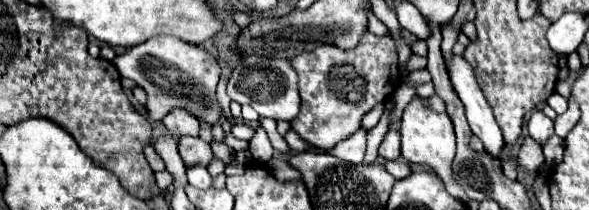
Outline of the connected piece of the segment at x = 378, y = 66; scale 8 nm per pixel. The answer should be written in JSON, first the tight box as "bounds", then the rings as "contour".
{"bounds":[290,31,398,151],"contour":[[[366,31],[358,47],[344,51],[334,45],[320,45],[310,53],[302,53],[292,59],[298,73],[298,87],[302,97],[302,109],[298,117],[290,121],[290,127],[316,149],[330,151],[332,145],[348,139],[360,129],[362,117],[386,97],[398,85],[398,53],[392,35],[378,37]]]}

